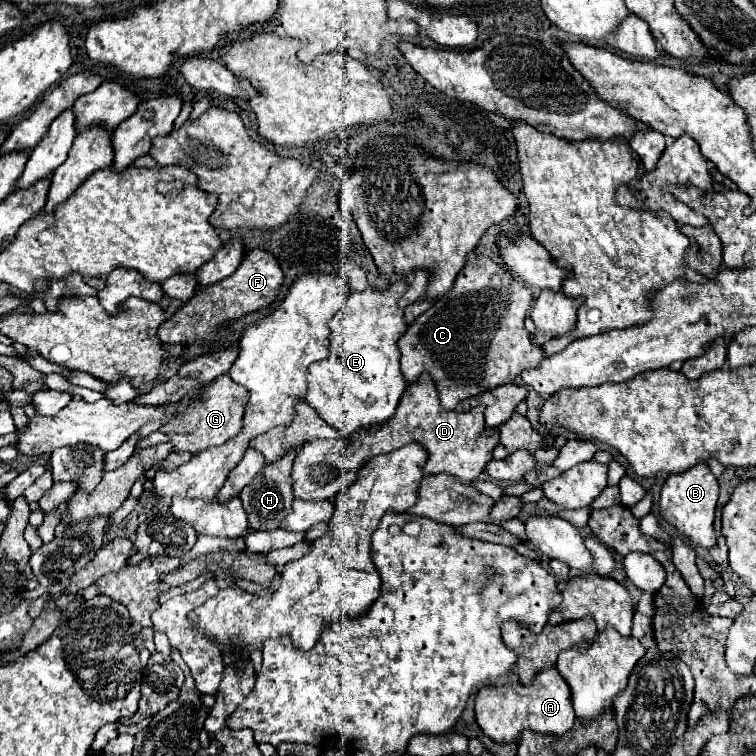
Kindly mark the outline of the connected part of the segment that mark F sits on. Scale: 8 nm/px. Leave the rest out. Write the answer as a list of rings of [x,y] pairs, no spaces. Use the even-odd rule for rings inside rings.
[[[252,249],[242,257],[240,267],[230,277],[208,287],[198,287],[194,297],[188,299],[188,303],[184,303],[170,319],[166,319],[158,327],[156,335],[164,343],[182,343],[182,345],[216,339],[222,323],[234,321],[252,311],[268,307],[276,299],[282,281],[284,273],[276,263],[274,255],[264,249]]]

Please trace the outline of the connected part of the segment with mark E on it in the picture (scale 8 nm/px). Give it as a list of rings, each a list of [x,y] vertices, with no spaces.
[[[408,279],[390,283],[386,289],[374,289],[368,285],[364,291],[352,291],[346,305],[330,321],[330,355],[308,367],[308,393],[304,401],[330,425],[334,425],[344,439],[360,427],[370,427],[390,419],[398,407],[398,401],[406,389],[406,379],[400,371],[398,339],[406,333],[404,311],[398,307],[398,299],[406,293]]]

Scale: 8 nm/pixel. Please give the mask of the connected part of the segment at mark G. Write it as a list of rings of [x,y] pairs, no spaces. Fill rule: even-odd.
[[[220,375],[204,387],[204,395],[200,397],[202,397],[200,403],[188,403],[186,409],[176,415],[176,419],[170,419],[158,431],[140,439],[136,447],[144,449],[162,441],[170,441],[174,445],[174,451],[200,453],[208,447],[222,445],[228,439],[236,437],[242,429],[242,417],[244,417],[244,405],[248,401],[248,391],[240,387],[238,383],[234,383],[228,375]]]

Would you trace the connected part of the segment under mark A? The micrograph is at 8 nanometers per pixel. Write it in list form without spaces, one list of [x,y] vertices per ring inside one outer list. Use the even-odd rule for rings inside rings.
[[[548,667],[532,679],[530,687],[522,687],[522,683],[502,683],[494,687],[482,687],[476,695],[476,721],[484,735],[488,735],[496,743],[514,741],[524,729],[532,729],[536,733],[564,735],[572,729],[576,715],[572,711],[572,693],[568,691],[568,683],[556,671],[556,667]]]

